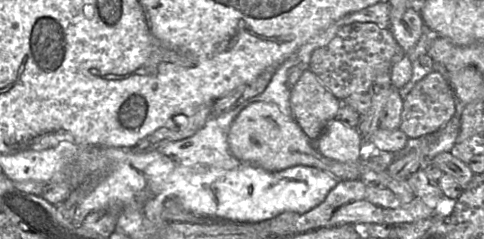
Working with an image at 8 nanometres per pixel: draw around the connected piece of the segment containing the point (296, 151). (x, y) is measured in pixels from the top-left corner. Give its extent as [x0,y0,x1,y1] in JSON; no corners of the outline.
[228,101,371,181]

